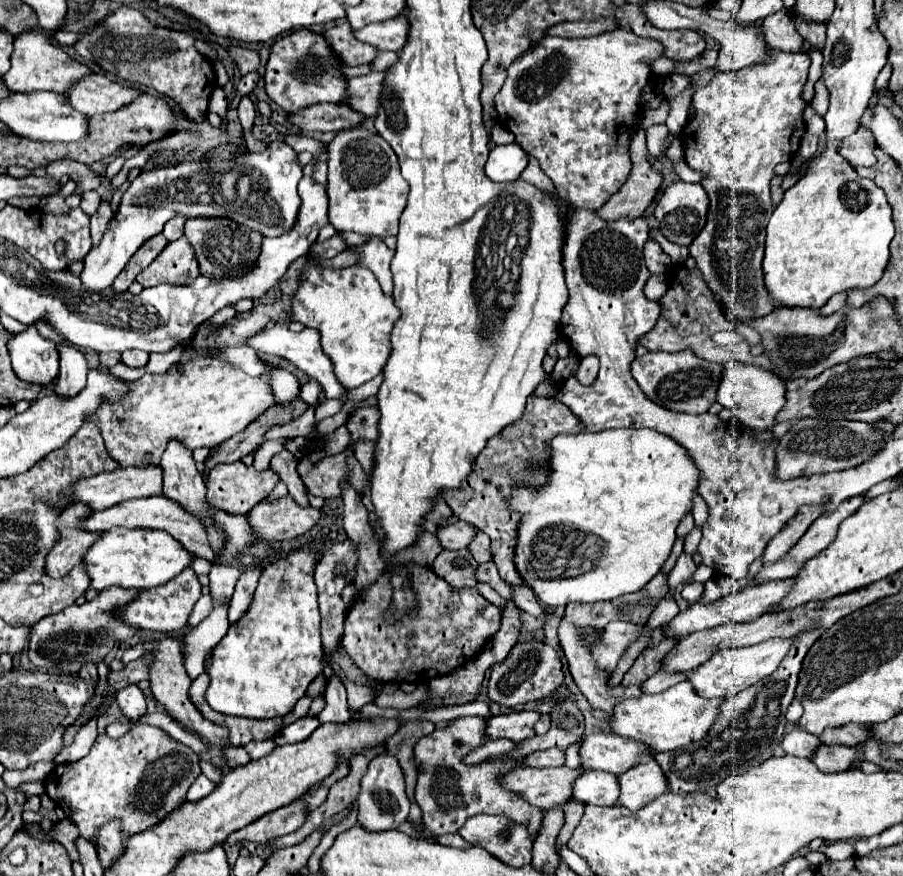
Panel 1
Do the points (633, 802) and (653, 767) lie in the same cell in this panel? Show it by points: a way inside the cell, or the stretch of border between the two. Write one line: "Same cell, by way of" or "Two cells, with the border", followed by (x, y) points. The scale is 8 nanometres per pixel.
Same cell, by way of (640, 792)

